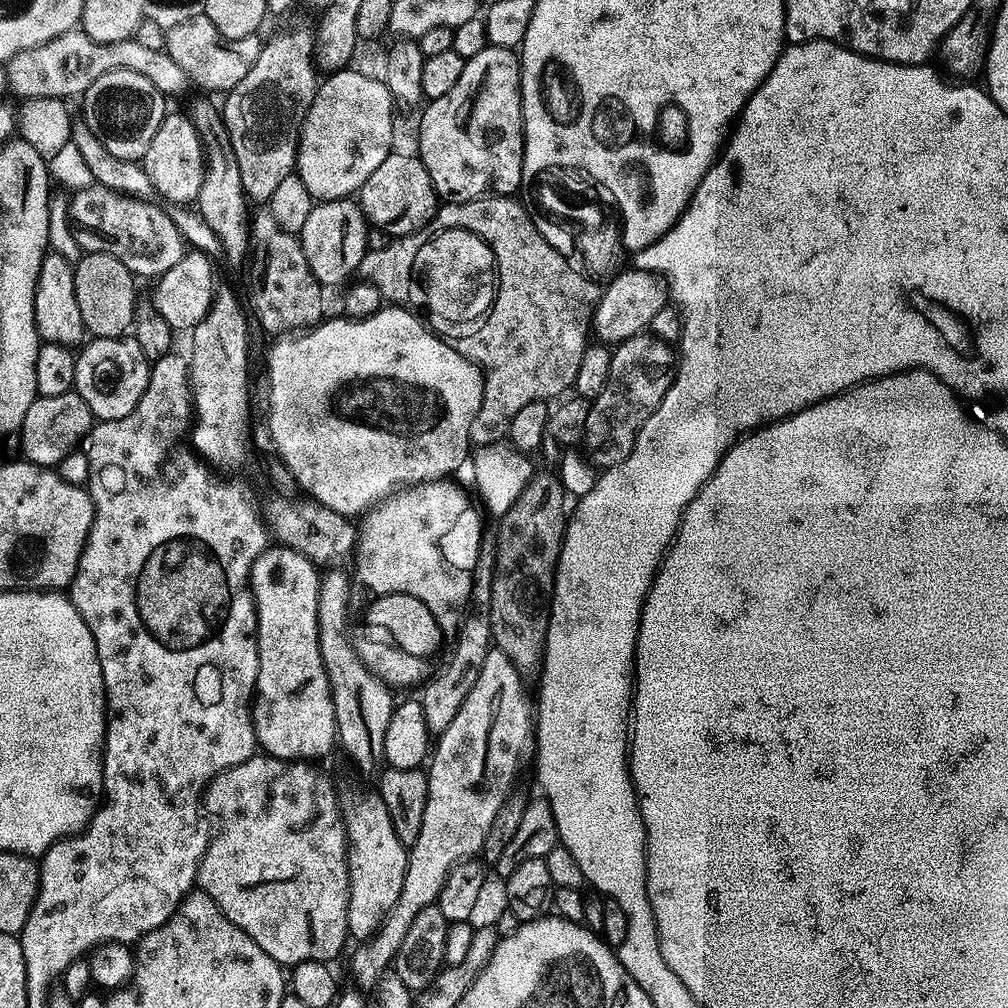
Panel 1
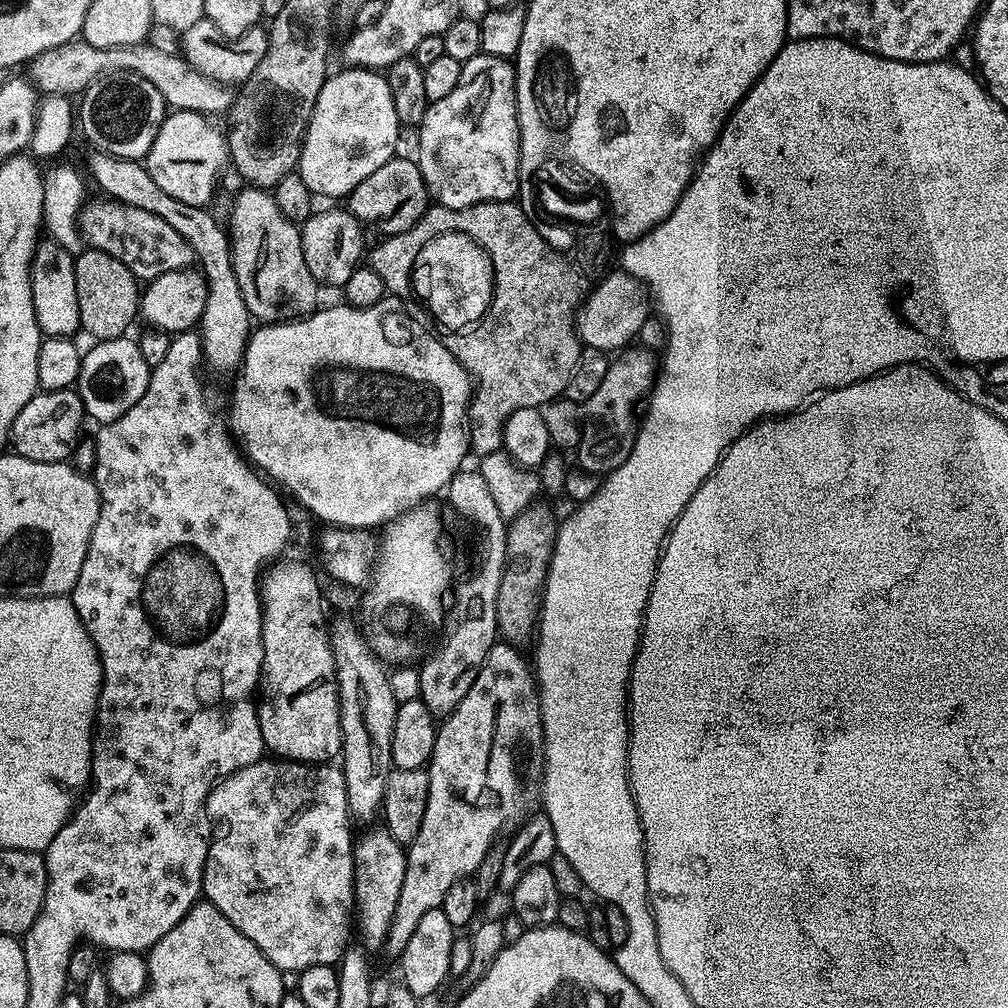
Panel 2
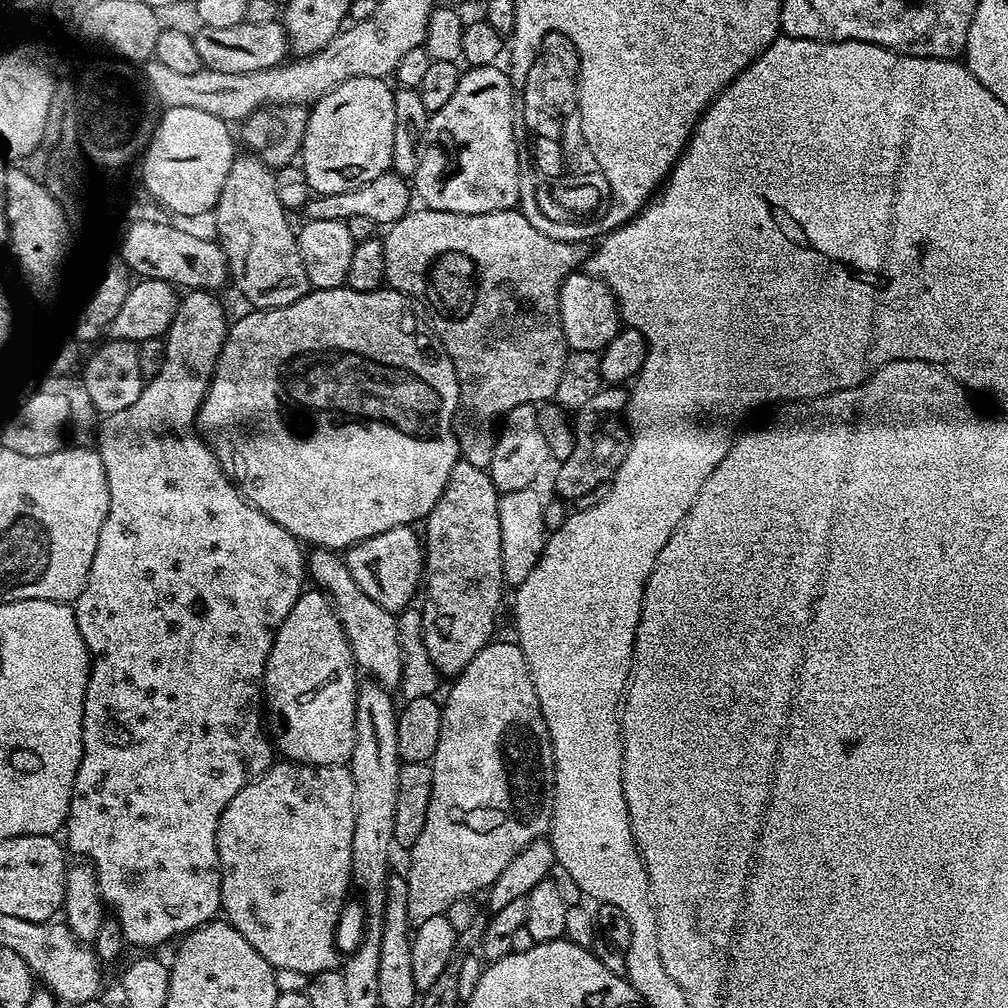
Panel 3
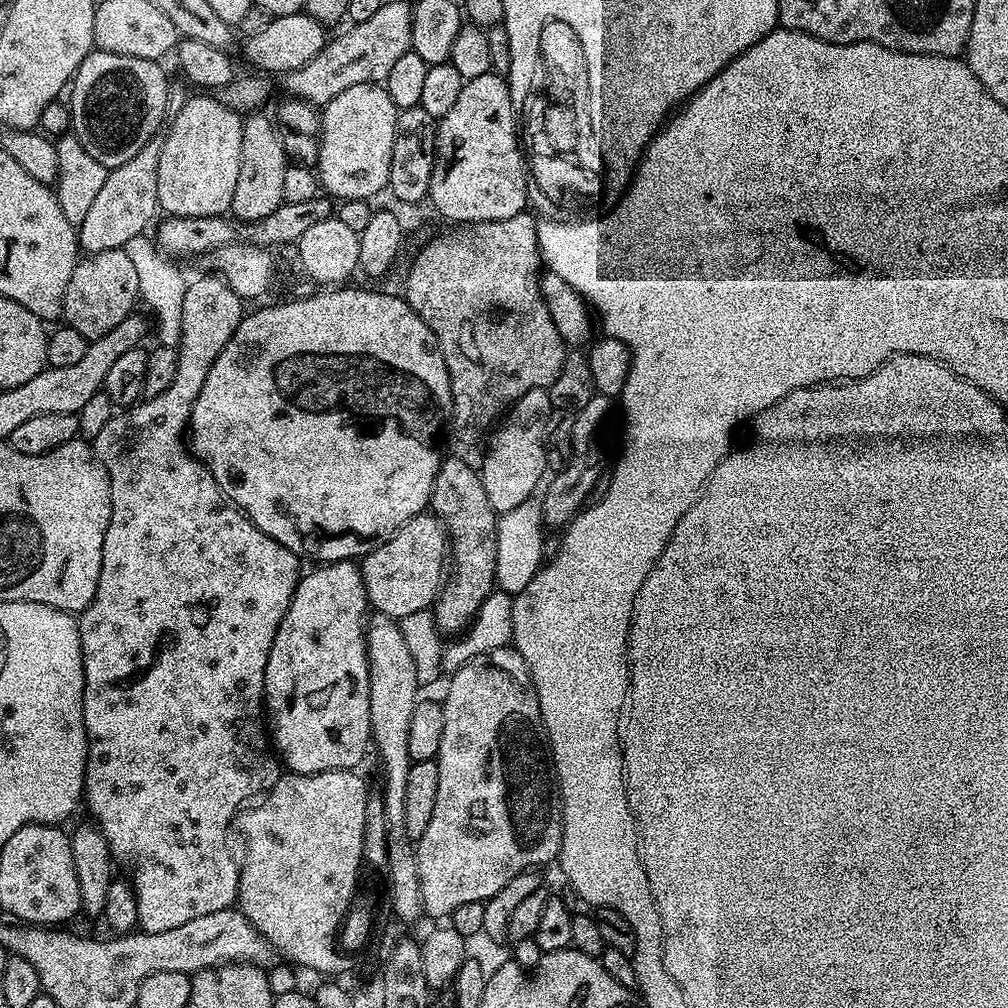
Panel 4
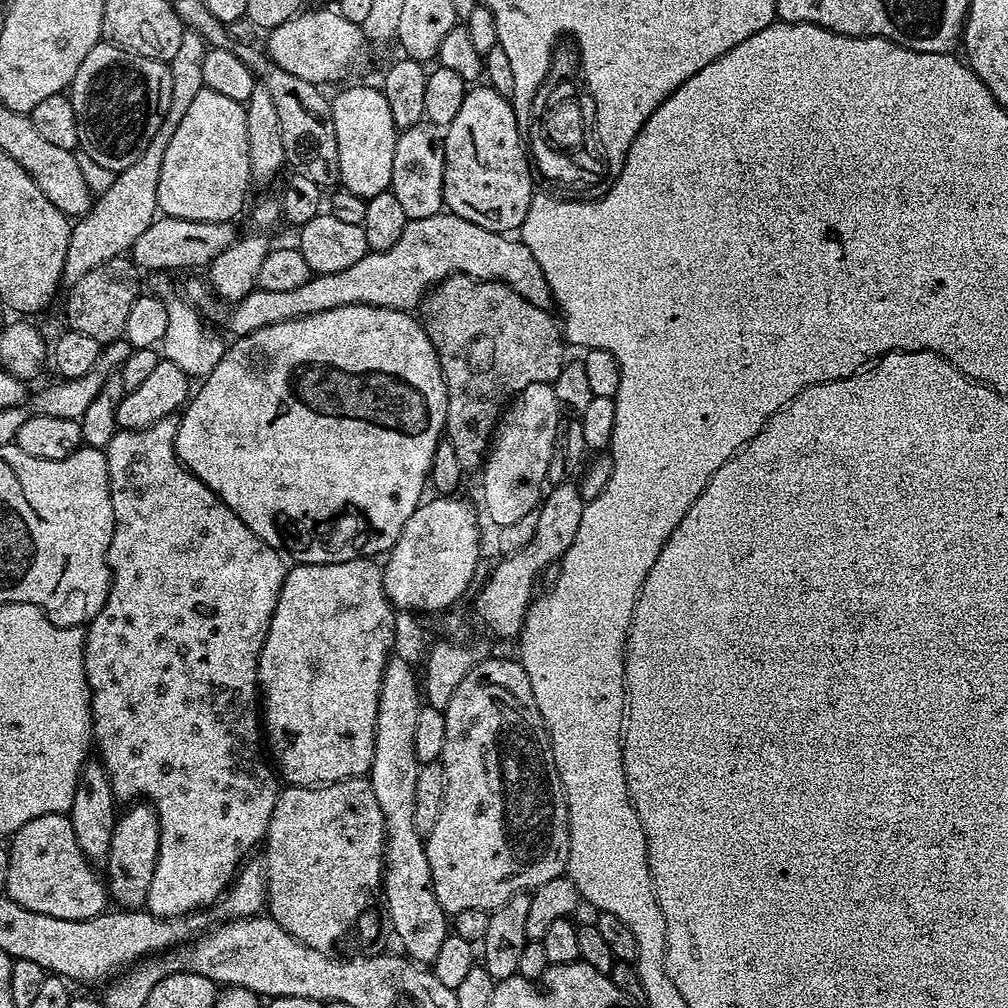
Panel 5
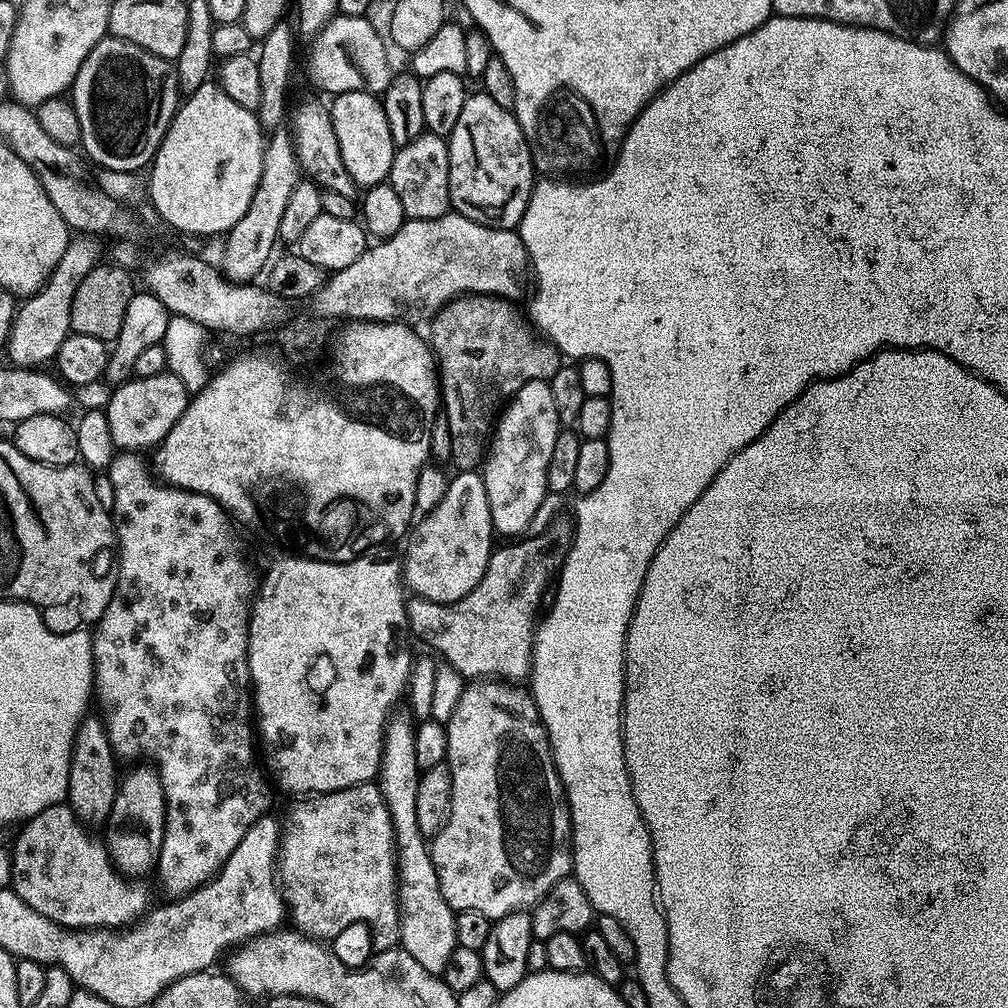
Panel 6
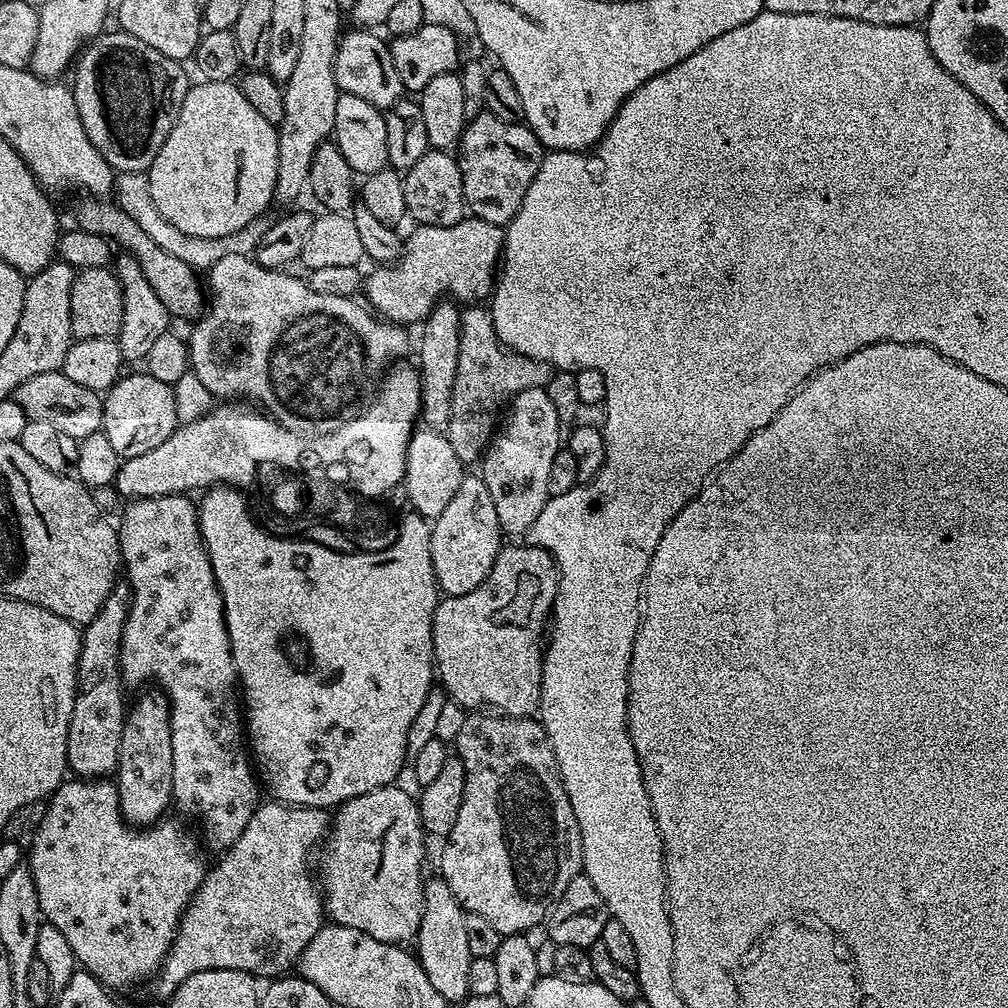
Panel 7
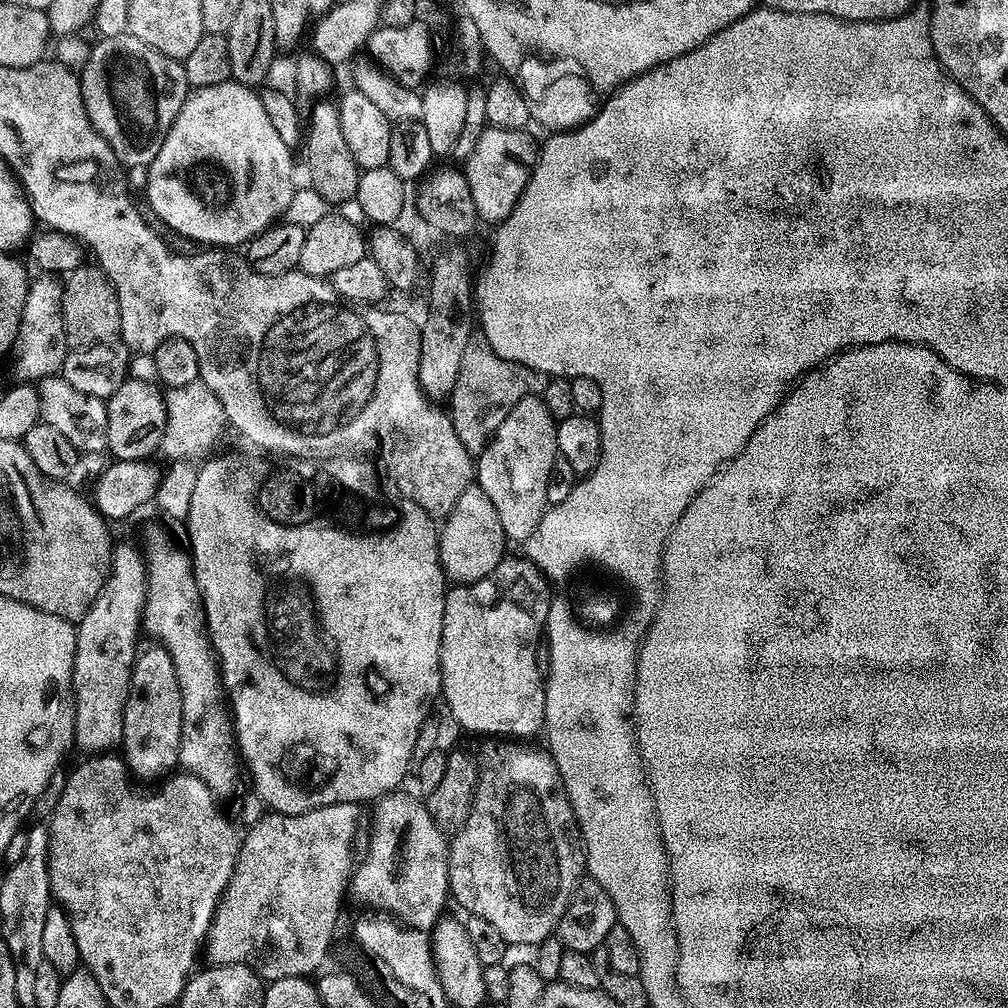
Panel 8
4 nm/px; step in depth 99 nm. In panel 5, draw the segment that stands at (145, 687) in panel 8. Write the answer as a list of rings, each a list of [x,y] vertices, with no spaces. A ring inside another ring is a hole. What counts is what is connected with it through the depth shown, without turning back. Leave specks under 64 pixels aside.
[[[132,802],[128,808],[119,813],[114,826],[114,838],[110,838],[110,854],[106,861],[106,887],[111,903],[120,910],[140,910],[147,905],[150,894],[150,882],[154,879],[154,866],[158,862],[158,846],[160,845],[160,819],[155,807],[147,802]]]

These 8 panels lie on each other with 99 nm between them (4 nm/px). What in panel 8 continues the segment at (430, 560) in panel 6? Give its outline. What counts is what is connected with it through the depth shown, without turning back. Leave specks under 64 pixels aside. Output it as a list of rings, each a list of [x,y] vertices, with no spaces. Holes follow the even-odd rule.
[[[473,482],[458,498],[450,514],[443,517],[438,543],[440,564],[444,567],[445,577],[456,584],[472,584],[475,580],[486,578],[505,559],[506,537],[498,518],[498,510],[494,510],[494,502],[486,498],[479,484]]]

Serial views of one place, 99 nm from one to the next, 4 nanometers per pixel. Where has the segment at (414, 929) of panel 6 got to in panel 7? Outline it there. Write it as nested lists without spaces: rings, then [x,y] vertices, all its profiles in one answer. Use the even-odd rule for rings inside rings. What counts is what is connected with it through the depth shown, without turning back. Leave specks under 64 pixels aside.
[[[428,878],[424,882],[424,909],[414,937],[414,952],[426,978],[430,978],[430,986],[434,986],[444,1000],[463,1002],[470,995],[470,962],[473,958],[466,938],[466,913],[446,881],[435,879]]]

